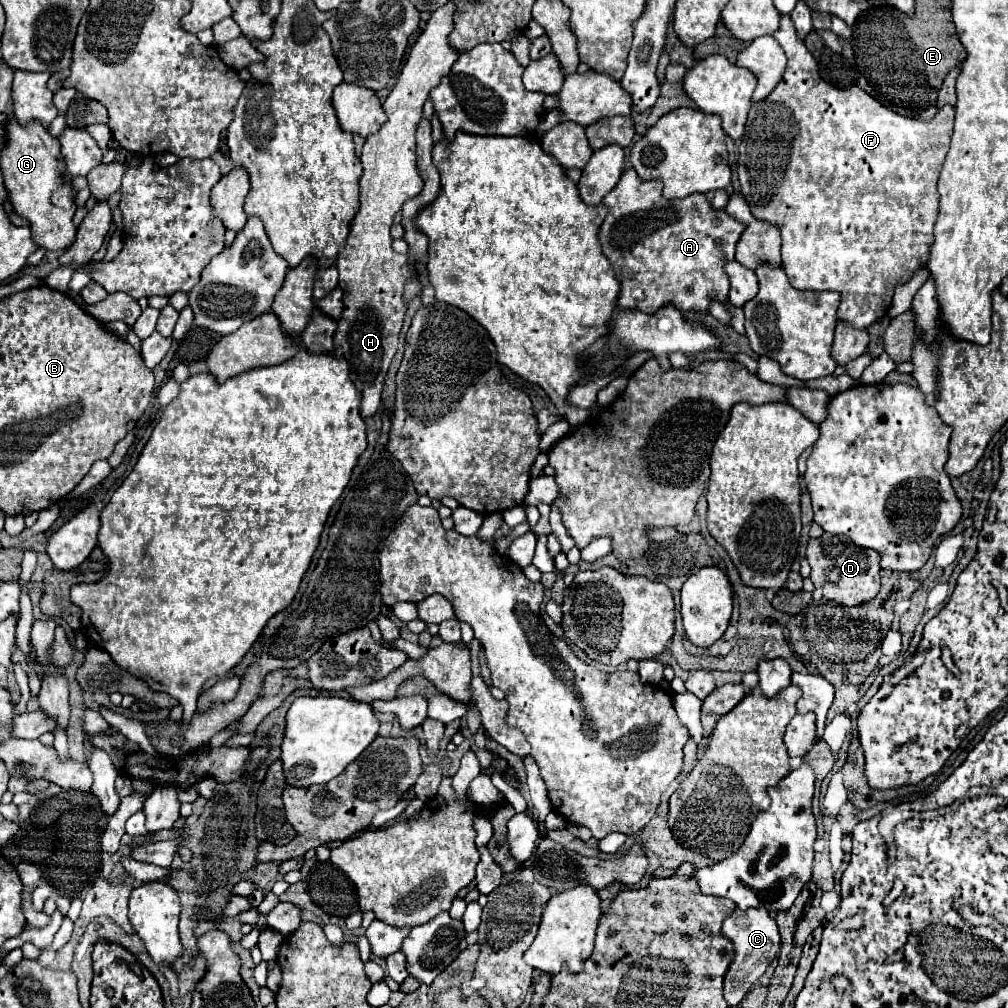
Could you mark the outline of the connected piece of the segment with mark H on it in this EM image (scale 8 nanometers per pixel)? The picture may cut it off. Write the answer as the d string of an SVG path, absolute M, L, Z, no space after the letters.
M448 1L442 9L432 13L426 29L410 49L410 55L398 75L398 83L384 101L388 121L382 131L370 135L364 143L360 155L364 165L364 175L360 179L360 213L354 217L348 243L336 261L336 269L340 273L338 287L344 291L344 313L334 335L334 353L350 363L350 379L362 395L360 415L364 419L372 417L380 407L380 393L390 363L398 351L398 337L406 315L402 295L406 283L414 275L414 269L408 255L398 255L392 249L390 227L404 201L416 197L424 185L416 167L414 133L422 119L422 107L430 89L442 81L452 63L458 59L458 53L448 43L454 13L454 1Z

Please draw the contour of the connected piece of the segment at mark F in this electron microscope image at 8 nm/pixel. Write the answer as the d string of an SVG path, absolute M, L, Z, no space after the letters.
M782 15L782 25L774 33L774 39L782 45L782 49L788 57L788 65L786 65L784 77L774 87L774 91L766 99L754 103L748 113L746 133L742 137L740 155L738 155L738 179L740 179L742 195L744 195L746 203L750 205L754 217L766 219L772 225L780 227L780 231L782 231L782 265L784 265L784 271L786 271L790 283L796 289L838 291L842 295L842 301L838 307L838 319L850 323L852 327L868 329L876 319L886 315L886 311L892 303L894 289L898 285L906 283L928 261L930 245L932 245L932 231L934 231L934 223L936 223L936 215L938 215L938 199L940 199L936 183L940 177L944 157L950 147L950 137L952 137L952 129L954 129L954 107L946 105L936 113L936 117L932 121L922 121L922 119L912 119L912 117L904 117L904 115L890 111L888 107L884 107L882 103L872 99L858 85L852 85L846 89L832 87L830 83L826 83L820 77L818 63L810 55L810 51L804 47L804 41L796 37L796 29L790 21L790 15Z

